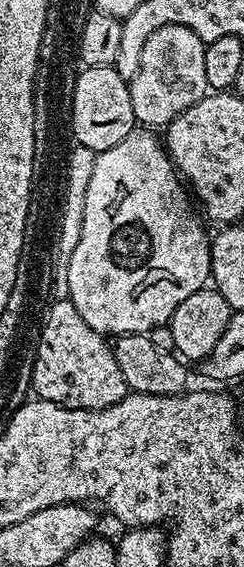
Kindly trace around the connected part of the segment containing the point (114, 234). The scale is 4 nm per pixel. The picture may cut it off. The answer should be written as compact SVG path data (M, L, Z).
M135 129L120 145L95 154L92 181L88 181L88 193L84 197L80 241L76 241L76 253L72 253L68 265L72 305L76 305L80 317L84 317L92 329L107 337L144 335L153 327L169 324L176 305L203 290L212 279L211 236L206 236L191 192L180 178L163 140L154 135L157 134L150 129Z

